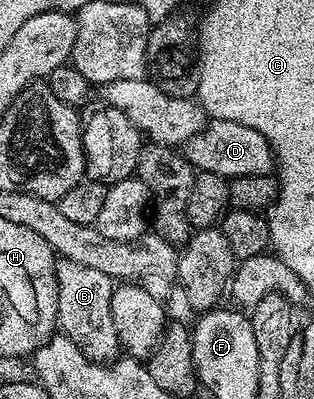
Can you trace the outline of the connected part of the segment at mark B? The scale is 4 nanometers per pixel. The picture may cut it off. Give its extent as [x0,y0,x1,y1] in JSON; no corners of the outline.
[55,258,121,362]

